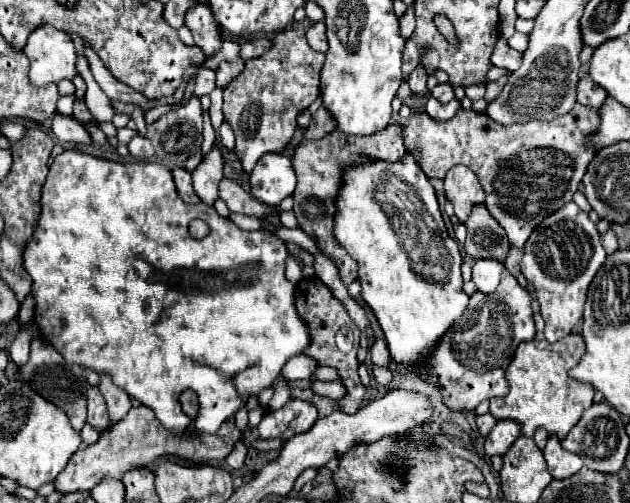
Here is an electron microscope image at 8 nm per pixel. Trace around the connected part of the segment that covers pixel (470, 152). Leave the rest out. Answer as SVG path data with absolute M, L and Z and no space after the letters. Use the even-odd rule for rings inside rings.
M576 104L568 114L552 122L496 124L486 114L460 108L450 120L438 122L426 112L412 114L402 126L406 152L420 154L420 168L428 178L444 178L456 166L468 166L486 192L486 208L506 230L512 246L522 248L532 230L548 214L572 200L580 180L594 156L584 152L584 136L596 124L596 112Z

